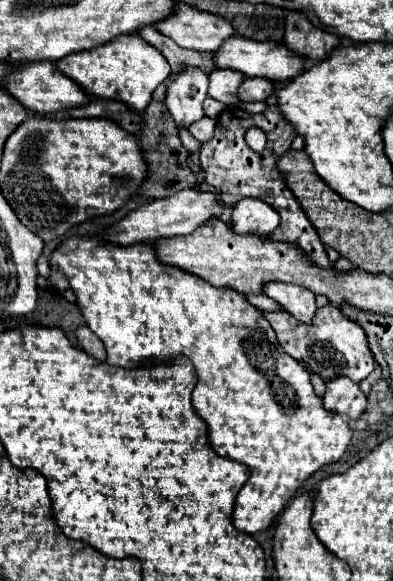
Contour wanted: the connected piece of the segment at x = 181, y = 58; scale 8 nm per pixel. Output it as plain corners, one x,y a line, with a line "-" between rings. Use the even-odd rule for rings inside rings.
148,25
148,29
140,29
138,33
144,41
148,41
150,45
154,45
164,57
166,61
172,65
172,73
170,76
154,91
154,99
156,101
162,101
164,99
164,89
170,79
173,79
180,69
184,67
200,67
204,73
210,73
214,71
214,61
212,61
212,55
210,53
200,53
200,51
190,51
190,49
182,49
178,47
170,37
162,35
160,31
156,31
152,25

